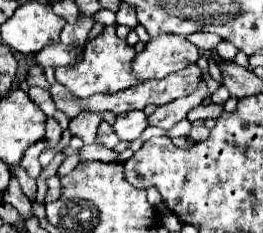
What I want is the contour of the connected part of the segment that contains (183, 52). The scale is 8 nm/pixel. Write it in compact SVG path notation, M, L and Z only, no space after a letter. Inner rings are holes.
M158 34L150 38L146 48L136 54L132 66L136 78L150 80L150 78L164 78L172 72L184 70L186 66L194 64L200 56L200 50L188 42L186 36L180 34Z

